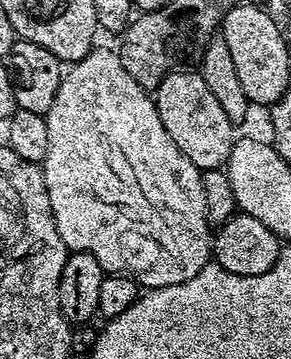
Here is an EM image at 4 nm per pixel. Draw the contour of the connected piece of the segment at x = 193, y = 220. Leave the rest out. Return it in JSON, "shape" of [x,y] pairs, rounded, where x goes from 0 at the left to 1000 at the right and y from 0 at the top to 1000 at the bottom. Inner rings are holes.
{"shape":[[[320,131],[296,162],[258,170],[247,189],[216,203],[199,240],[199,262],[186,262],[186,295],[158,318],[165,359],[172,362],[172,418],[158,418],[148,451],[151,504],[158,507],[168,571],[179,577],[182,618],[192,621],[196,646],[213,674],[254,702],[323,708],[354,741],[361,760],[433,763],[467,783],[485,805],[519,808],[557,797],[612,797],[612,786],[639,786],[639,774],[667,774],[680,752],[694,752],[732,721],[729,660],[732,638],[715,621],[708,585],[708,540],[694,529],[694,479],[598,407],[598,384],[570,373],[570,351],[557,351],[557,329],[543,329],[536,281],[515,265],[512,248],[474,240],[447,206],[433,206],[433,184],[419,184],[409,142],[371,134]]]}

